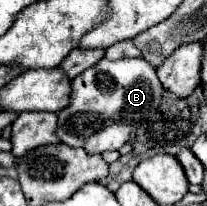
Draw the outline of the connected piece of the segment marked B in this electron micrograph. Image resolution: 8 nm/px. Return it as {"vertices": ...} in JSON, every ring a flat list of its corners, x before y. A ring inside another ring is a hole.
{"vertices":[[142,56,140,58,124,58,124,60,100,60,94,68,88,68,80,76,72,80,74,84,74,94,72,94,72,104,64,110,58,112,58,138,60,142,68,146,80,146,88,154,102,154,106,150,120,150,136,132,138,124,144,122,150,114,158,110,160,98,162,98,162,84,156,76,156,68,150,66]]}

